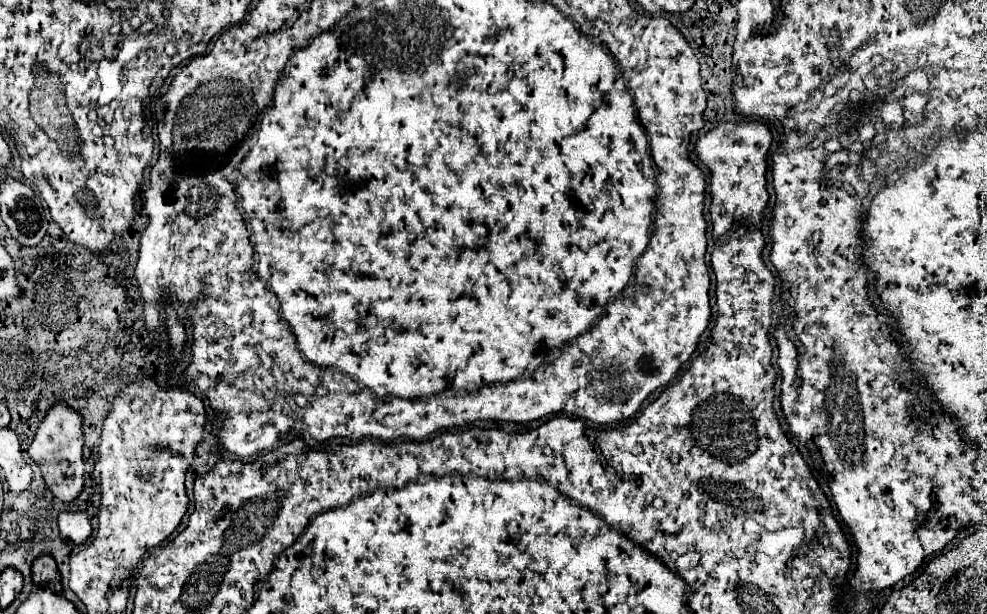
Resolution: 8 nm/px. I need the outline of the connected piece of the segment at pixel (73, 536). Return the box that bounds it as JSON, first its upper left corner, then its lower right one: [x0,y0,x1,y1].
[58,512,92,546]

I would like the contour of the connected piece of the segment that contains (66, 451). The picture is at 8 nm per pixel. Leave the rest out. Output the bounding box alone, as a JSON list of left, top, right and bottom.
[28,402,84,504]

